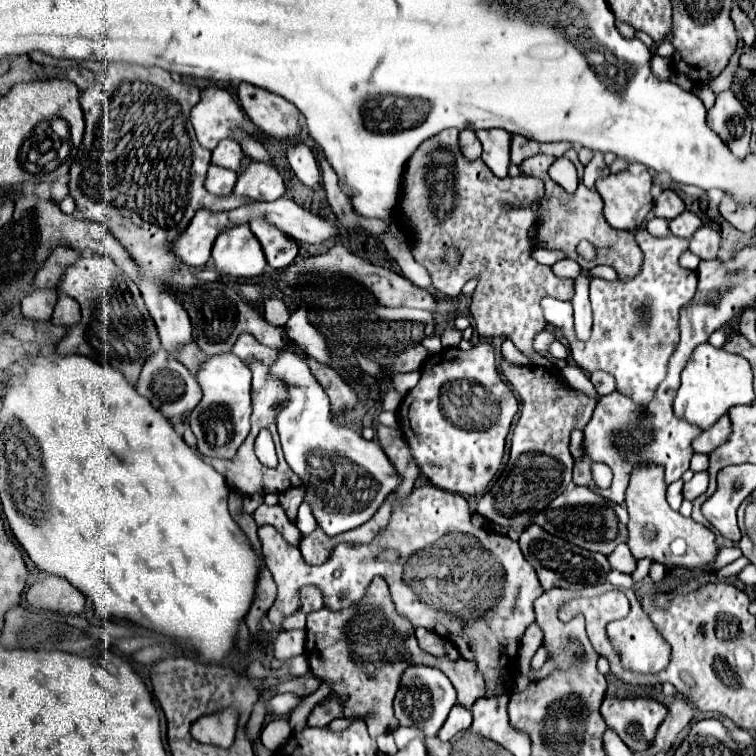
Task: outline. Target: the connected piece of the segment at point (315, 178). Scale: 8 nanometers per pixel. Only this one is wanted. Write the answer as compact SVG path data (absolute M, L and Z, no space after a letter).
M293 142L285 150L288 162L295 175L303 184L313 188L321 180L320 169L313 150L309 146L303 146L303 142Z

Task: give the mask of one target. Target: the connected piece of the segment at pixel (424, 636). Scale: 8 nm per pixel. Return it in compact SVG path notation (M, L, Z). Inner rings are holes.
M415 628L415 636L419 640L419 648L433 654L433 656L445 656L443 650L443 638L425 630L425 628Z

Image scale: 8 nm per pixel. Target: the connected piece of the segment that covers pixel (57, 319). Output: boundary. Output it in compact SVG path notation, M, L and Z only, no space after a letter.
M59 294L51 322L57 326L73 326L79 322L79 318L81 318L81 310L79 310L77 300L73 300L65 294Z

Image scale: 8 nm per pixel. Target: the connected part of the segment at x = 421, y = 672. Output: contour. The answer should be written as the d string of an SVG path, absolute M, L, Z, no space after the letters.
M415 664L413 668L407 668L401 676L401 690L397 690L397 696L393 700L395 718L401 726L413 726L419 728L425 736L435 736L443 722L447 720L449 710L455 706L457 696L451 680L433 666Z

